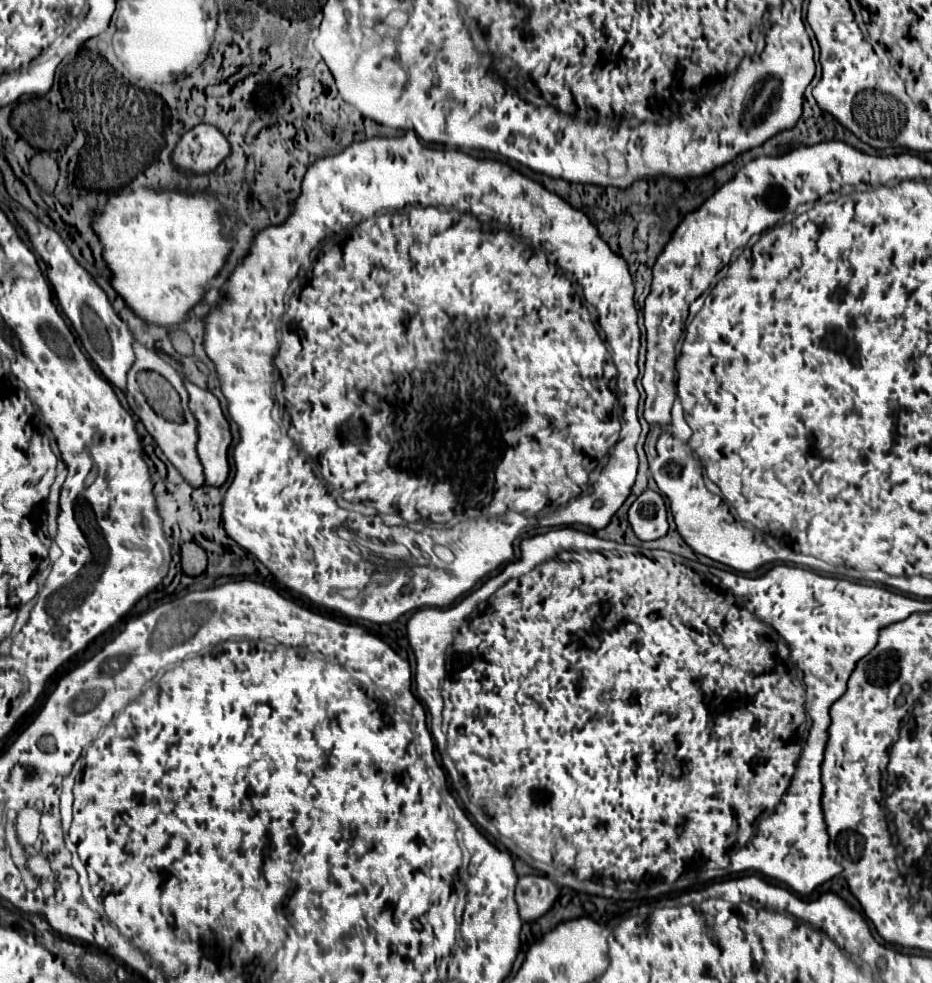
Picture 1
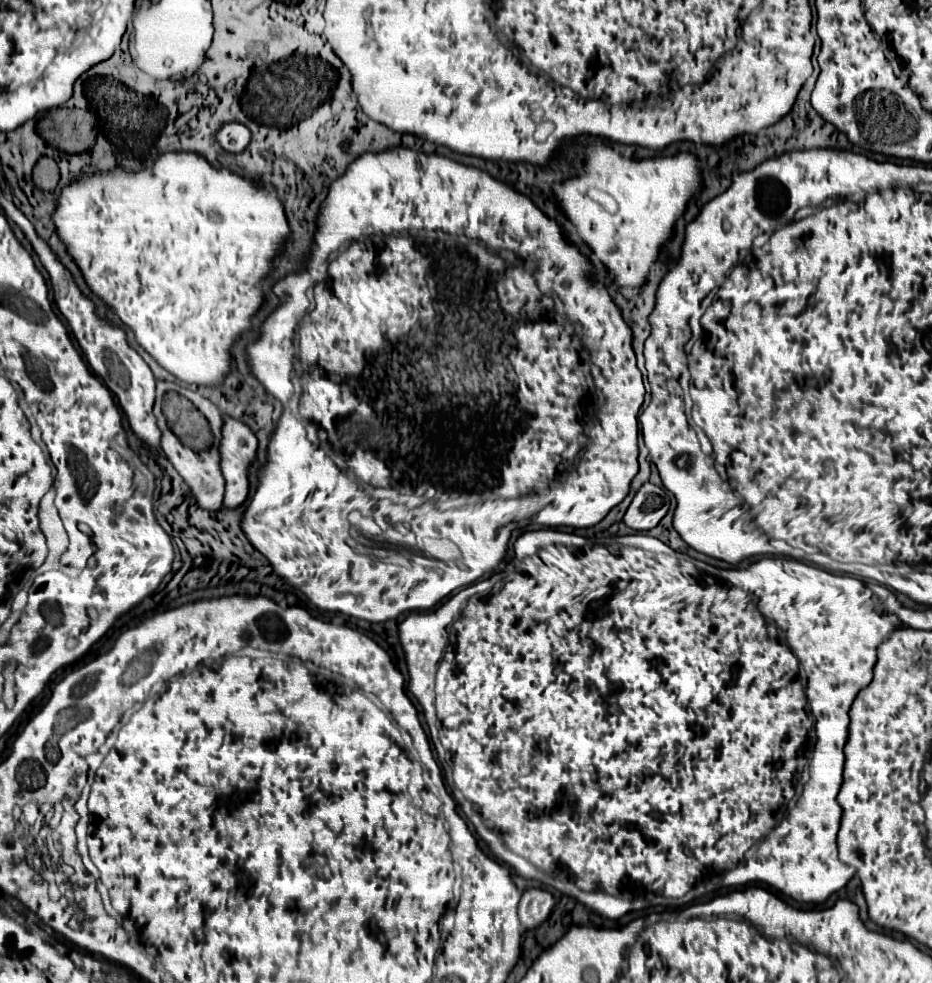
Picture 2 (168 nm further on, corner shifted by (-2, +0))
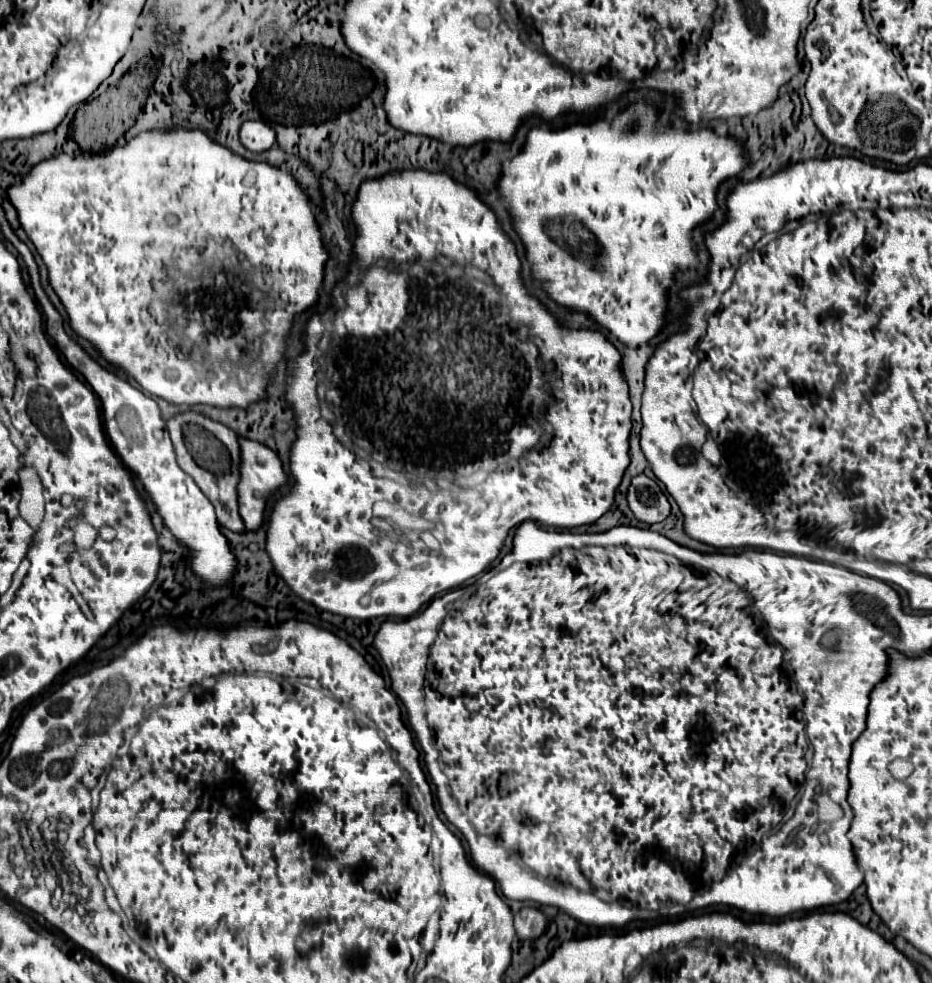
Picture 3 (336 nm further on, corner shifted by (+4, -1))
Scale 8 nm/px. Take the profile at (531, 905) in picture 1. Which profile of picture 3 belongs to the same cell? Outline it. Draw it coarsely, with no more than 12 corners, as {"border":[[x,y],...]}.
{"border":[[524,906],[514,926],[520,940],[534,940],[544,932],[546,916]]}

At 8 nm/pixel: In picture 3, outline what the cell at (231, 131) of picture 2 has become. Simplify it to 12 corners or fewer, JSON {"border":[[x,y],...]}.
{"border":[[244,122],[240,144],[250,152],[274,144],[272,128],[260,122]]}

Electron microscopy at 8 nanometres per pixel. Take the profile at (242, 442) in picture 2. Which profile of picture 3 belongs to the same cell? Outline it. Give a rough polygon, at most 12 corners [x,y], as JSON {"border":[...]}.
{"border":[[248,438],[240,444],[238,510],[262,524],[268,494],[286,482],[278,456]]}

